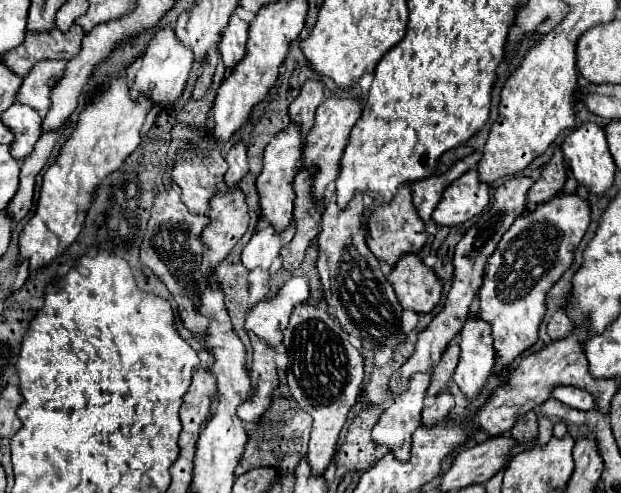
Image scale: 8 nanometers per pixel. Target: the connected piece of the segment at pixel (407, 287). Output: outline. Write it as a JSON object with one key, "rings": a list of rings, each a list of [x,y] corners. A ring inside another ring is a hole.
{"rings":[[[408,254],[398,260],[398,266],[388,276],[398,302],[404,310],[428,314],[436,308],[442,296],[442,282],[438,274],[428,268],[420,256]]]}

